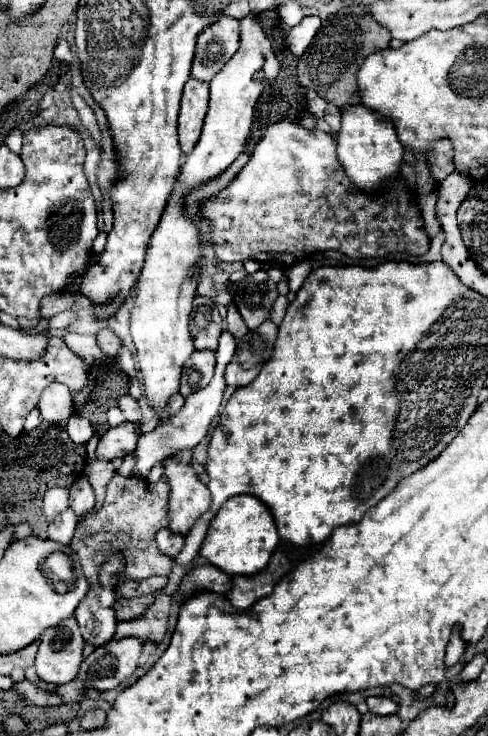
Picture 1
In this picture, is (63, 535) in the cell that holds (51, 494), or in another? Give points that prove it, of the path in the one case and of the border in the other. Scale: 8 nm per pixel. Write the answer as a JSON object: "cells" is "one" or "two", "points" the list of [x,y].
{"cells":"two","points":[[49,523],[52,522],[52,520],[54,520],[54,518],[56,518],[58,514],[62,514],[64,510],[68,510],[68,508],[70,508]]}

